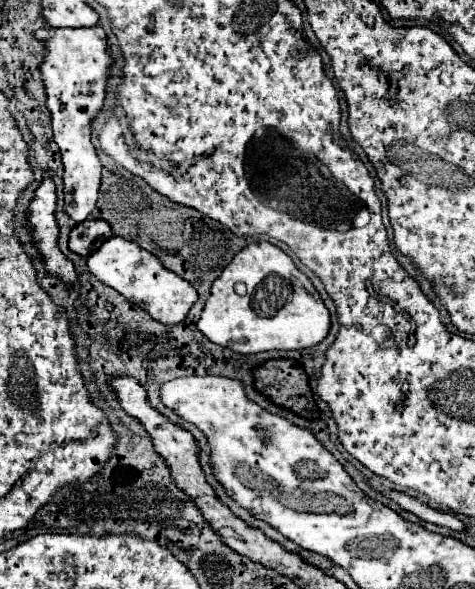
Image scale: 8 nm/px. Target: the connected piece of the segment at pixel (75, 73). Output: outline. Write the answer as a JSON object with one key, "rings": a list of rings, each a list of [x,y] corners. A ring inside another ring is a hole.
{"rings":[[[102,27],[88,29],[40,29],[36,37],[46,43],[46,57],[42,63],[42,77],[48,95],[48,109],[52,113],[54,141],[60,147],[64,163],[64,211],[72,221],[82,223],[96,207],[102,163],[90,141],[90,127],[94,117],[104,109],[106,89],[114,59],[106,43]]]}

